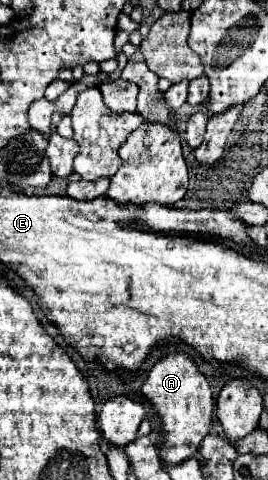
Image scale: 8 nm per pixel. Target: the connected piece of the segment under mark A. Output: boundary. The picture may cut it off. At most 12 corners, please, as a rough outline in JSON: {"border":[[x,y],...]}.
{"border":[[184,352],[162,356],[142,394],[168,432],[162,462],[178,464],[210,432],[214,398]]}

